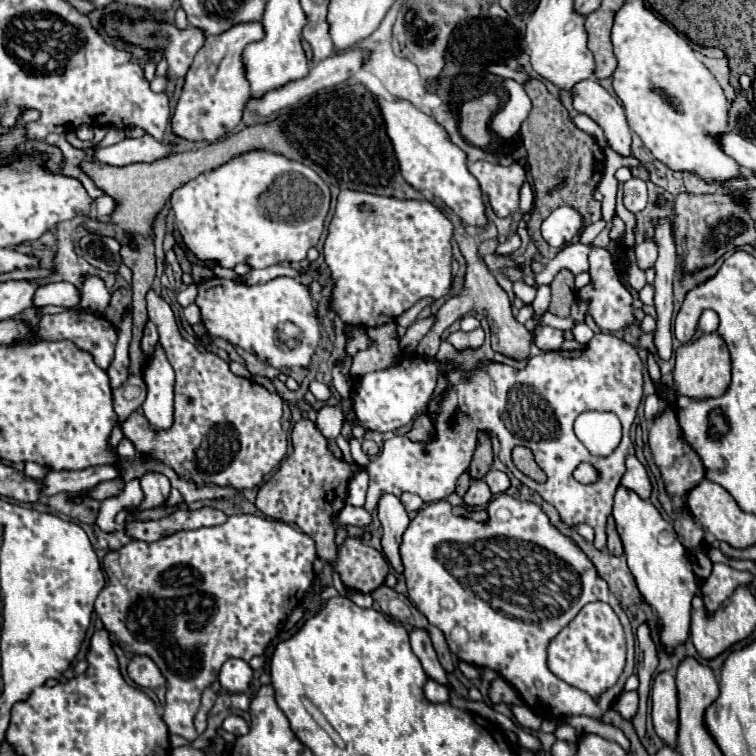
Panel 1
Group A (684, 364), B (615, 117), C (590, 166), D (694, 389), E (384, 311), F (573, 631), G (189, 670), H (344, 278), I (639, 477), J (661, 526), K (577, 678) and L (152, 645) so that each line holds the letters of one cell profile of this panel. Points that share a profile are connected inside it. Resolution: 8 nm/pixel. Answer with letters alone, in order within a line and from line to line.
A D
B
C
E H
F K
G L
I
J

